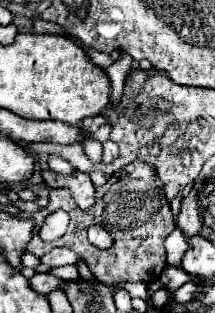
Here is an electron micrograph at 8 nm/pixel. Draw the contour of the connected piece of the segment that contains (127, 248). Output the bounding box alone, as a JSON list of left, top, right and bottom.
[26,162,176,286]

